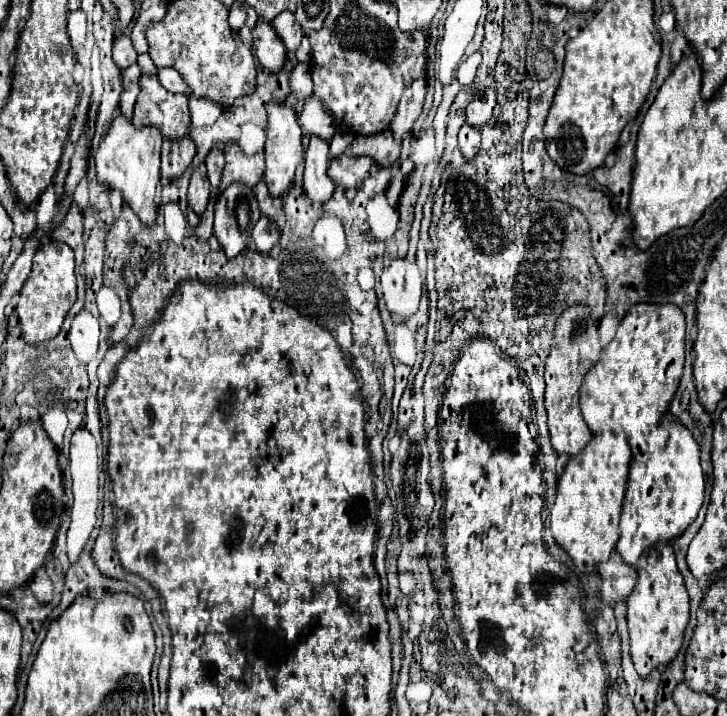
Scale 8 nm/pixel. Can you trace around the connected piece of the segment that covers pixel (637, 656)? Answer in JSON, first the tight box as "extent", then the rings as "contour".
{"extent":[627,544,689,676],"contour":[[[671,544],[649,554],[647,564],[637,568],[637,584],[627,598],[627,622],[631,640],[631,658],[639,676],[647,676],[653,668],[665,666],[681,648],[683,632],[689,622],[689,596],[683,576],[677,570],[675,552]]]}

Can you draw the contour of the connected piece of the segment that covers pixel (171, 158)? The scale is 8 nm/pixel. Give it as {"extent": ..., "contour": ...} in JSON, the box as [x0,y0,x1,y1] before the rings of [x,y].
{"extent":[161,138,195,182],"contour":[[[191,138],[183,140],[165,140],[161,150],[161,176],[169,182],[183,176],[185,170],[191,168],[195,158],[195,144]]]}

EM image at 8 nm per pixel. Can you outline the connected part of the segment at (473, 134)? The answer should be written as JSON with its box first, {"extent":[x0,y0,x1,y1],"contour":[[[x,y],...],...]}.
{"extent":[459,124,481,162],"contour":[[[463,124],[463,128],[459,130],[459,150],[461,150],[465,162],[475,160],[475,156],[479,152],[479,144],[481,144],[479,130],[473,130],[469,124]]]}

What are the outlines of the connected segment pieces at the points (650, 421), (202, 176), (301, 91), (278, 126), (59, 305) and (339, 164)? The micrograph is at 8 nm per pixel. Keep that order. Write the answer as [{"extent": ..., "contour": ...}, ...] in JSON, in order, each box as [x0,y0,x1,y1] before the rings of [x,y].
[{"extent":[579,302,685,456],"contour":[[[639,302],[631,306],[627,316],[623,316],[615,338],[603,346],[599,360],[591,366],[583,384],[579,388],[581,412],[591,432],[607,432],[619,430],[629,440],[633,454],[637,456],[641,446],[645,446],[645,438],[651,426],[667,412],[669,402],[679,386],[679,378],[685,362],[685,316],[681,308],[675,304],[649,304]]]},{"extent":[187,164,209,216],"contour":[[[203,164],[193,170],[193,176],[191,176],[191,184],[189,184],[189,194],[187,194],[187,202],[189,202],[189,208],[197,214],[197,216],[203,216],[203,212],[207,210],[207,204],[209,204],[209,180],[207,180],[207,172],[203,168]]]},{"extent":[291,64,313,104],"contour":[[[297,64],[291,72],[291,94],[301,100],[303,104],[311,96],[313,82],[311,82],[311,68],[309,64]]]},{"extent":[265,104,303,198],"contour":[[[269,104],[269,126],[267,126],[267,142],[265,142],[265,182],[269,188],[271,198],[283,196],[283,192],[293,188],[295,182],[295,172],[299,164],[303,162],[302,130],[297,124],[297,114],[293,108],[285,104]]]},{"extent":[17,242,75,344],"contour":[[[49,242],[41,246],[33,256],[33,268],[19,292],[17,316],[25,342],[35,344],[57,336],[69,308],[75,302],[75,260],[73,252],[63,242]]]},{"extent":[327,152,373,192],"contour":[[[345,152],[339,158],[331,160],[327,174],[337,186],[343,186],[343,190],[349,192],[349,190],[357,190],[363,184],[363,180],[371,174],[371,164],[373,164],[371,158],[365,156],[355,158],[349,152]]]}]

